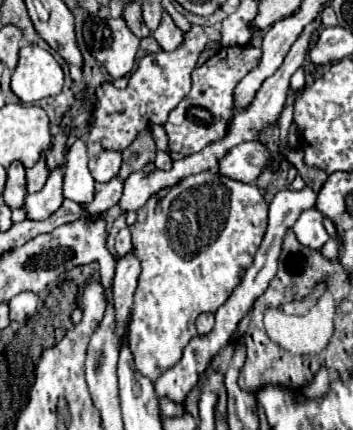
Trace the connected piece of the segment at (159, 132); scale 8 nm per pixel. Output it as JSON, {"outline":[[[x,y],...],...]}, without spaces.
{"outline":[[[156,125],[152,129],[152,137],[154,137],[154,143],[156,143],[158,151],[166,151],[168,149],[168,137],[166,137],[166,131],[164,131],[162,125]]]}

